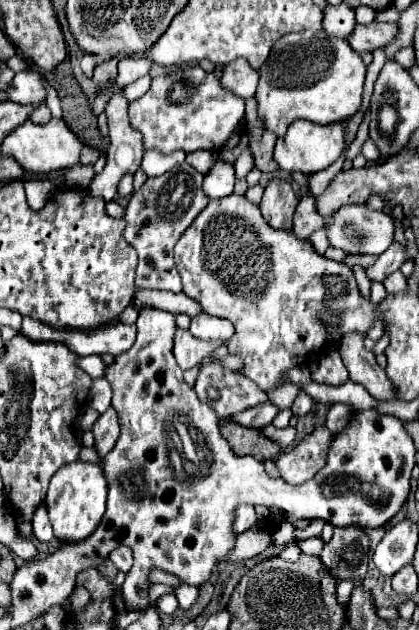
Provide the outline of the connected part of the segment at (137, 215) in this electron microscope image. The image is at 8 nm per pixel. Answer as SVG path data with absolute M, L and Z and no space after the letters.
M184 162L162 176L148 178L144 186L130 196L130 202L122 218L126 220L124 238L138 252L138 268L135 271L136 287L170 290L170 292L182 290L180 274L172 260L172 248L182 236L182 232L208 204L208 196L202 190L202 180L204 176Z

